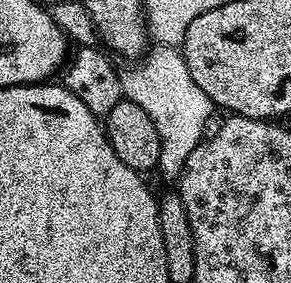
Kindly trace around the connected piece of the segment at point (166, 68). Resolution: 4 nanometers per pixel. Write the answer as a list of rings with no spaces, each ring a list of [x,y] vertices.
[[[155,45],[145,57],[127,66],[130,67],[126,71],[123,69],[120,74],[125,101],[140,104],[140,108],[152,116],[152,124],[156,124],[156,132],[160,136],[157,169],[162,170],[164,177],[177,179],[184,168],[184,160],[188,160],[192,148],[199,146],[207,133],[210,113],[216,110],[214,101],[204,96],[196,80],[192,80],[192,72],[188,72],[181,49]]]

